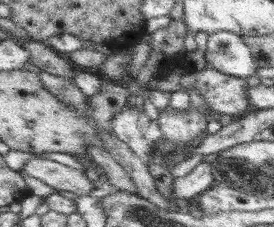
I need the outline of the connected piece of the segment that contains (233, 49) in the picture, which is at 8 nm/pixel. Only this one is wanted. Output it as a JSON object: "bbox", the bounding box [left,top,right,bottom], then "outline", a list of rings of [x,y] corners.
{"bbox":[205,32,257,78],"outline":[[[215,32],[207,39],[205,60],[208,67],[227,75],[248,78],[257,73],[257,62],[242,36],[231,32]]]}

